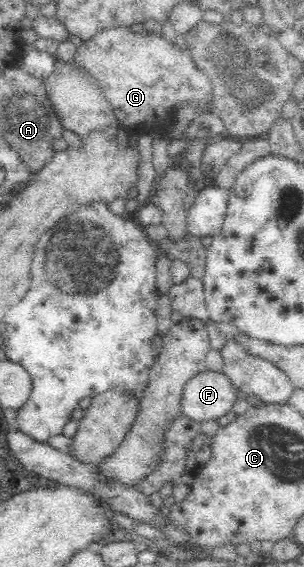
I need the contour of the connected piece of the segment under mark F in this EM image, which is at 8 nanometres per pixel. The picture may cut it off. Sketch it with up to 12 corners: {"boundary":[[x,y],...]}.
{"boundary":[[204,369],[185,384],[180,413],[217,421],[239,396],[222,372]]}

